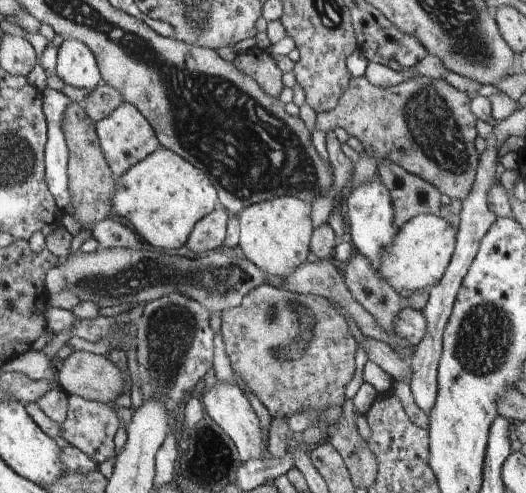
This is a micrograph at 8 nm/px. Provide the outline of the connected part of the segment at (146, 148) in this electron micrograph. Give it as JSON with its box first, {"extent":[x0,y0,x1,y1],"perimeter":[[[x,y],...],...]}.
{"extent":[95,101,160,178],"perimeter":[[[123,101],[109,116],[95,122],[102,155],[115,178],[125,174],[131,167],[153,155],[160,147],[153,126],[136,106]]]}

